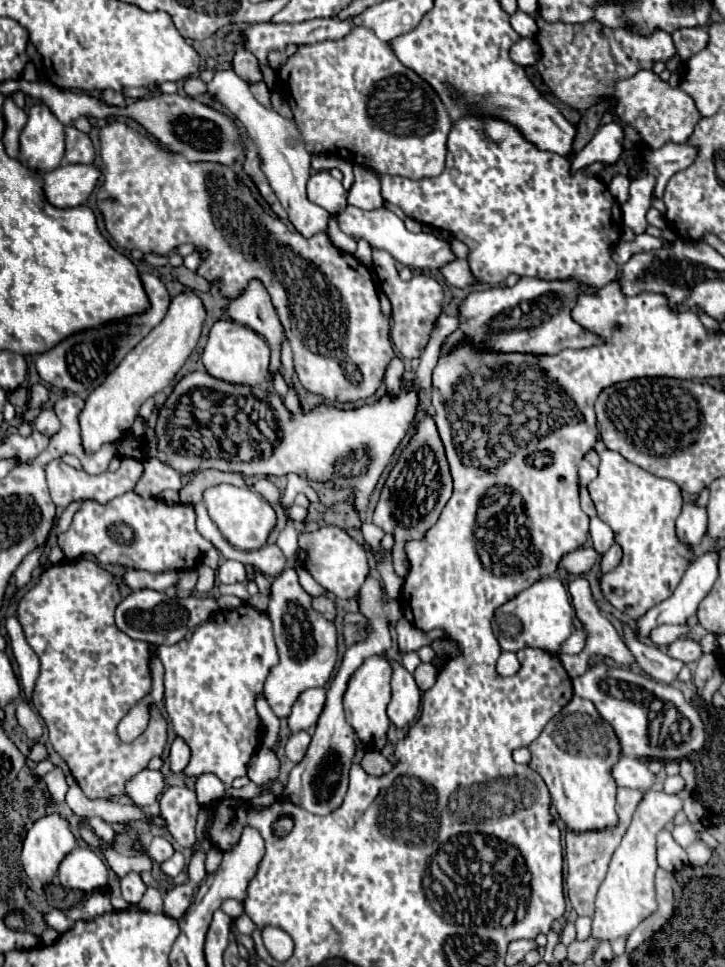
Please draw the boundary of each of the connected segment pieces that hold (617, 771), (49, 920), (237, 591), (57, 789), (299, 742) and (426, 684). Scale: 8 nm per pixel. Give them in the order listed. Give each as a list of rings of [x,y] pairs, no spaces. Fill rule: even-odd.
[[[633,756],[619,758],[617,764],[611,768],[611,776],[615,778],[617,786],[637,788],[637,790],[651,788],[655,782],[655,776],[647,768],[647,760],[637,760]]]
[[[49,910],[47,914],[43,914],[43,920],[45,920],[45,924],[47,924],[47,926],[55,928],[57,932],[65,932],[65,930],[69,930],[69,928],[71,928],[69,920],[65,918],[65,914],[63,914],[61,910]]]
[[[244,583],[220,584],[218,588],[221,595],[234,595],[241,598],[243,604],[248,603],[249,593]]]
[[[55,766],[43,780],[45,780],[45,784],[47,784],[47,788],[55,800],[65,800],[67,782],[65,782],[65,774],[63,774],[61,766]]]
[[[303,730],[291,734],[289,740],[287,740],[287,744],[285,744],[285,754],[287,754],[287,758],[293,760],[293,762],[303,760],[303,756],[305,756],[305,752],[307,752],[307,746],[309,746],[309,740],[311,740],[311,736],[309,736],[307,732],[303,732]]]
[[[419,664],[415,668],[413,676],[417,680],[417,686],[425,692],[425,690],[429,690],[435,684],[435,680],[437,680],[437,668],[433,664]]]

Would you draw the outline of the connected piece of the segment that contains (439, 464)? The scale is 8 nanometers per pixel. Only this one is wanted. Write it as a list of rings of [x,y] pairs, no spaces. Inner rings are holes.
[[[425,414],[425,418],[417,424],[413,438],[399,454],[397,464],[391,468],[377,502],[383,504],[383,528],[399,528],[399,546],[391,548],[393,568],[397,576],[405,578],[409,572],[405,544],[409,540],[421,540],[427,534],[427,530],[439,520],[439,514],[449,502],[451,494],[453,494],[453,478],[445,458],[445,448],[439,438],[433,416]]]

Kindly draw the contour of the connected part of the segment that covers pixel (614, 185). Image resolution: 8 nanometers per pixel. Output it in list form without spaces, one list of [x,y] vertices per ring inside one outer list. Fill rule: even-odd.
[[[621,174],[615,175],[611,182],[608,184],[609,191],[617,200],[617,202],[619,202],[619,204],[623,204],[628,199],[629,186],[629,177]]]

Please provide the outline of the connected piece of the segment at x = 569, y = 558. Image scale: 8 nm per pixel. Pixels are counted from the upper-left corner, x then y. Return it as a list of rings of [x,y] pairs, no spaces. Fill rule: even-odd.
[[[579,548],[575,552],[565,554],[561,558],[561,564],[569,574],[587,574],[597,558],[599,554],[595,548]]]

